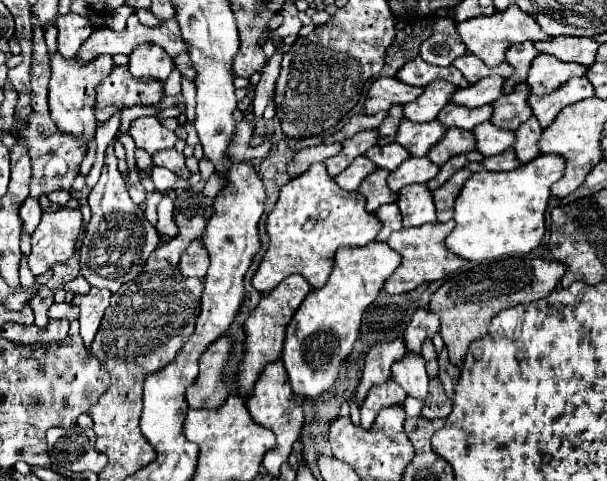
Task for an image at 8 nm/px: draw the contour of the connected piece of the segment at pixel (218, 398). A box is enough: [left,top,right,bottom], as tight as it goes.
[186,337,230,409]

